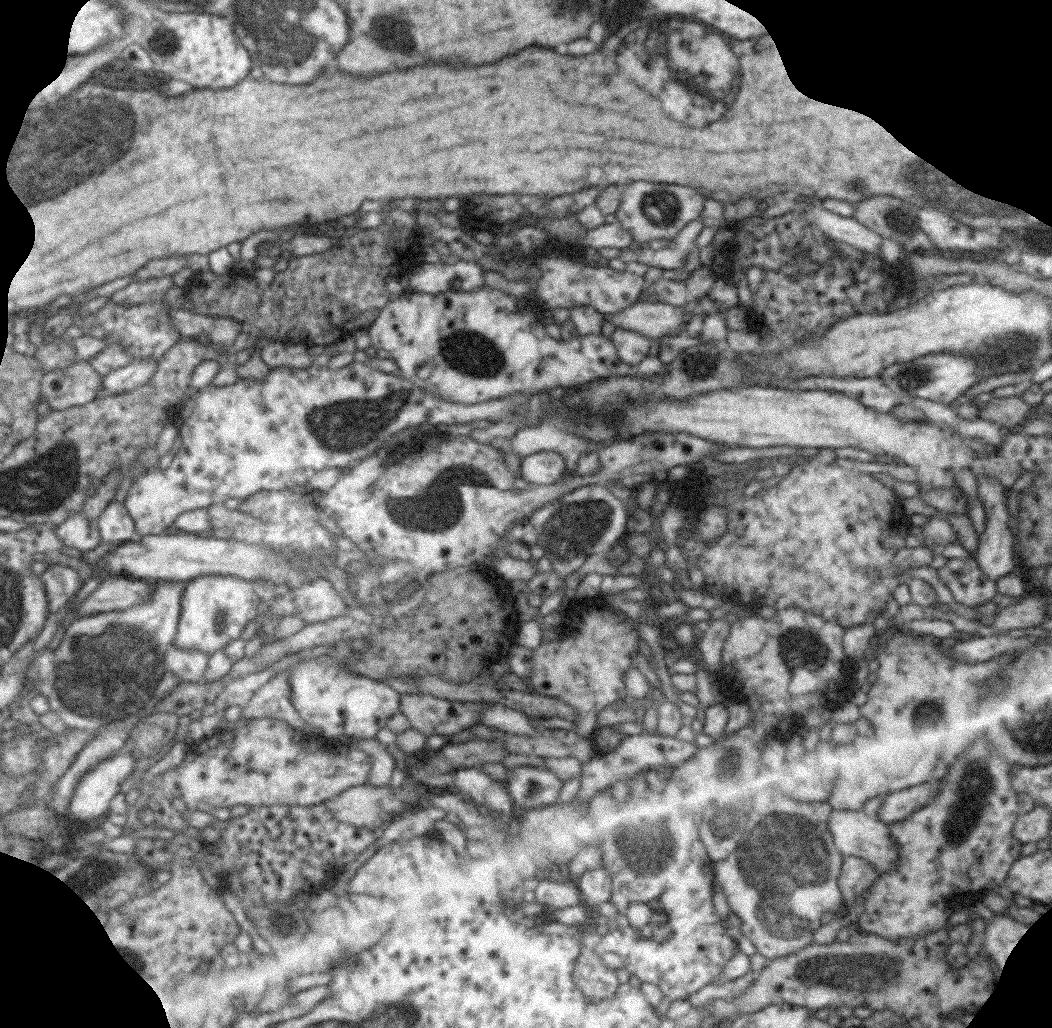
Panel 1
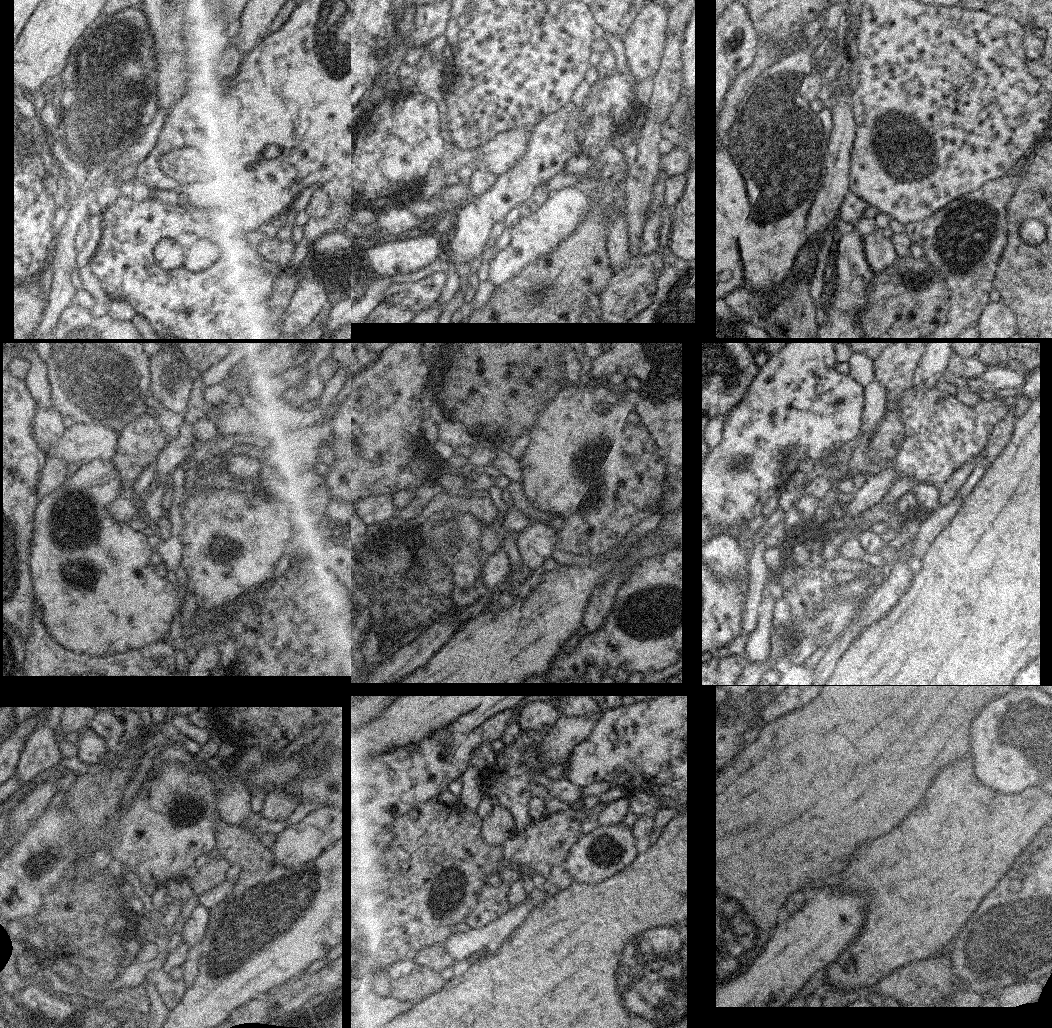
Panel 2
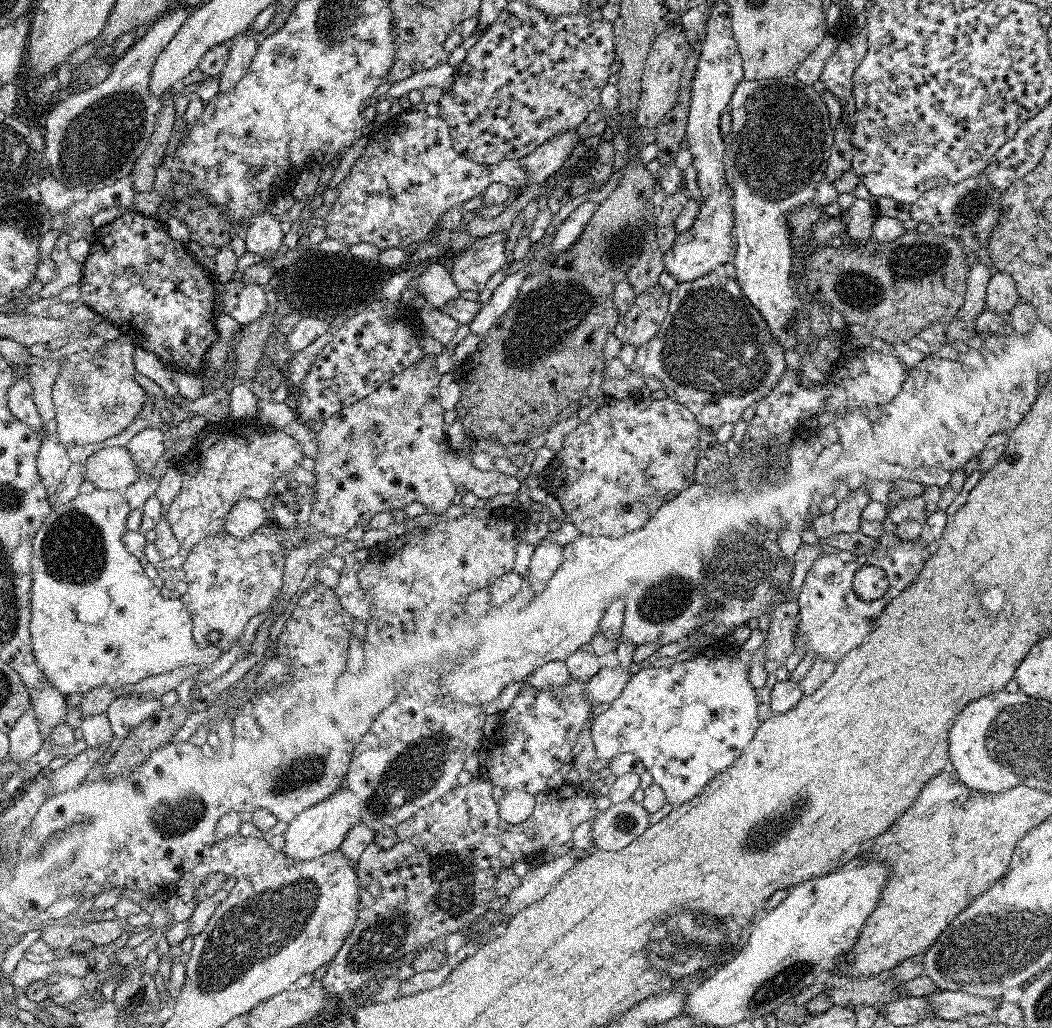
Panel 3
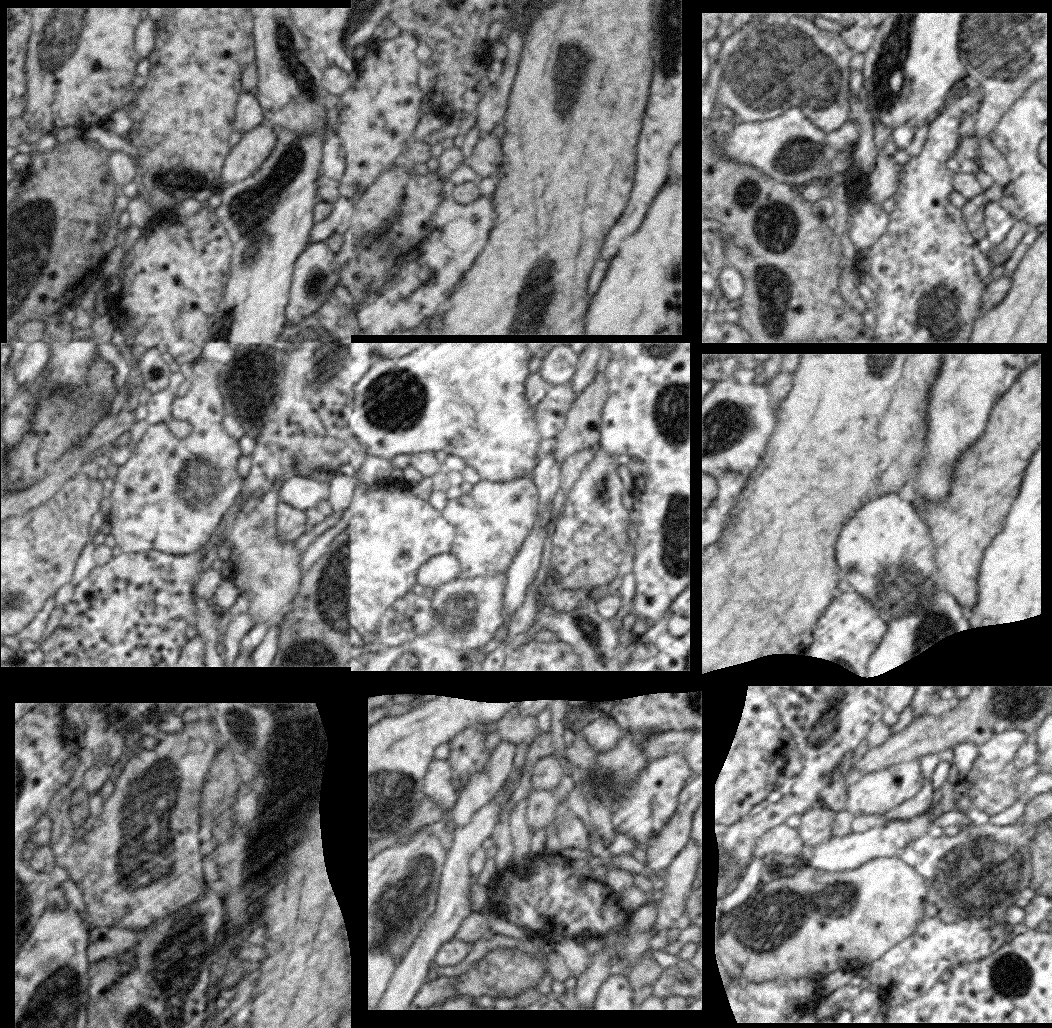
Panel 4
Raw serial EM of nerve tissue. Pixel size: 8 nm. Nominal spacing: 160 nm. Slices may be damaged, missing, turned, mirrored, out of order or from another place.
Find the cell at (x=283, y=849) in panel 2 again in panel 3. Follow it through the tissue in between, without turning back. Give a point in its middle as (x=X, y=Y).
(x=411, y=755)

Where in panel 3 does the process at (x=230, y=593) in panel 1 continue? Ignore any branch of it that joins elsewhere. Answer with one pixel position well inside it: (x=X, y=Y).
(x=706, y=246)

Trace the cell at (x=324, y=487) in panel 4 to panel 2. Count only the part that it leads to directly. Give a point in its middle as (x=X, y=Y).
(x=399, y=256)

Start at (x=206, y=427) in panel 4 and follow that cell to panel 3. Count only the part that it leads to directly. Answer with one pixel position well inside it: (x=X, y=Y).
(x=396, y=193)

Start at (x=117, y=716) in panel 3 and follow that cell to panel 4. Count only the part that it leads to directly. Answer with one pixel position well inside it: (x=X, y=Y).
(x=549, y=416)

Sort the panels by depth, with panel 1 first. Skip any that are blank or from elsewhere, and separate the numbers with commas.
1, 2, 3, 4

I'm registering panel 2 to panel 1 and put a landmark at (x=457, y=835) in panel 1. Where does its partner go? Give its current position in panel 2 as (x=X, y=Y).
(x=379, y=196)

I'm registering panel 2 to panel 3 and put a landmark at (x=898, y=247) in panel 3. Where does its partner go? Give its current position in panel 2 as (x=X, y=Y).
(x=900, y=267)

